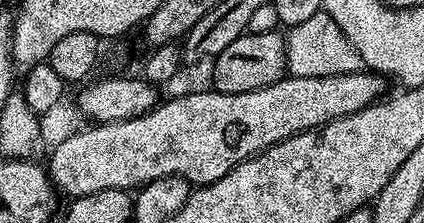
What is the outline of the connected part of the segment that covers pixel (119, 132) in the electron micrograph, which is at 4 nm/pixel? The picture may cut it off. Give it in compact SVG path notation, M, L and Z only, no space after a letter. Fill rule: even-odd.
M366 69L357 73L337 73L337 77L297 77L278 79L265 89L253 89L253 93L221 93L214 89L195 91L192 95L179 95L176 99L160 102L149 113L133 117L129 121L96 123L87 125L84 131L67 135L55 147L51 155L49 174L52 183L60 192L70 197L101 193L101 189L138 189L144 183L157 181L157 177L180 175L193 185L212 183L241 161L258 155L266 147L285 141L302 131L314 131L329 121L349 117L361 109L380 102L388 80L384 76Z

